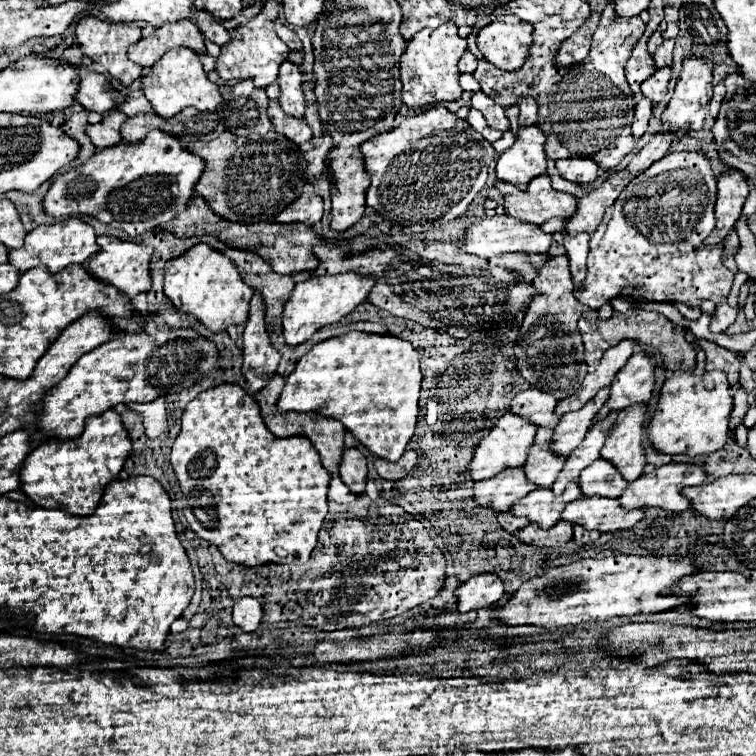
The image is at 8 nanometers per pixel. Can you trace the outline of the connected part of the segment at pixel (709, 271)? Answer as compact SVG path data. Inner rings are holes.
M671 152L653 162L651 168L641 172L621 192L615 204L605 212L599 228L591 234L587 276L575 286L575 298L595 310L615 296L625 296L637 302L681 302L689 308L695 308L705 300L715 304L725 302L733 286L733 272L721 262L725 244L705 244L705 238L715 228L715 198L717 178L713 176L705 152Z

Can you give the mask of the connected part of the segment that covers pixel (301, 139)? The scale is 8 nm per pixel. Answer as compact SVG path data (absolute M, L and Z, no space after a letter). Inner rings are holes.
M271 100L271 102L269 102L267 116L269 116L269 120L273 122L273 126L275 126L275 130L277 130L279 134L283 134L285 138L293 140L293 142L299 144L299 146L305 144L305 142L309 142L311 136L313 136L309 124L307 124L303 118L293 118L293 116L285 114L285 112L281 110L281 106L279 106L277 100Z

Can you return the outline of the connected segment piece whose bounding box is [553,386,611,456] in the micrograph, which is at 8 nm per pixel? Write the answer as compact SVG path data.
M611 386L601 388L597 392L597 396L591 402L587 402L583 408L561 416L561 420L559 420L557 428L555 428L555 434L553 434L553 452L569 456L583 442L595 414L607 402L609 390L611 390Z

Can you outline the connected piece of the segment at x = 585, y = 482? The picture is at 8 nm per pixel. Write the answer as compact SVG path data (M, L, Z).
M605 458L595 460L579 476L579 486L585 496L609 496L617 498L623 494L629 482L619 474L619 470Z

